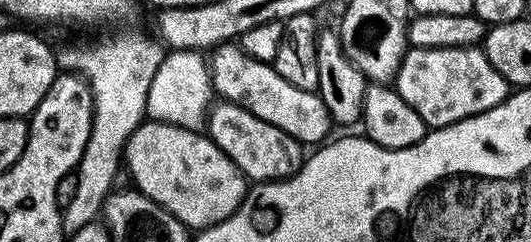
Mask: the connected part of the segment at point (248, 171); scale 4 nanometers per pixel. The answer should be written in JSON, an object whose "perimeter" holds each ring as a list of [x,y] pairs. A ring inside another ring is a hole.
{"perimeter":[[[227,100],[216,102],[208,114],[206,123],[208,138],[237,165],[242,174],[252,182],[272,182],[293,176],[303,166],[305,151],[295,138],[262,121],[248,110],[241,109]]]}

